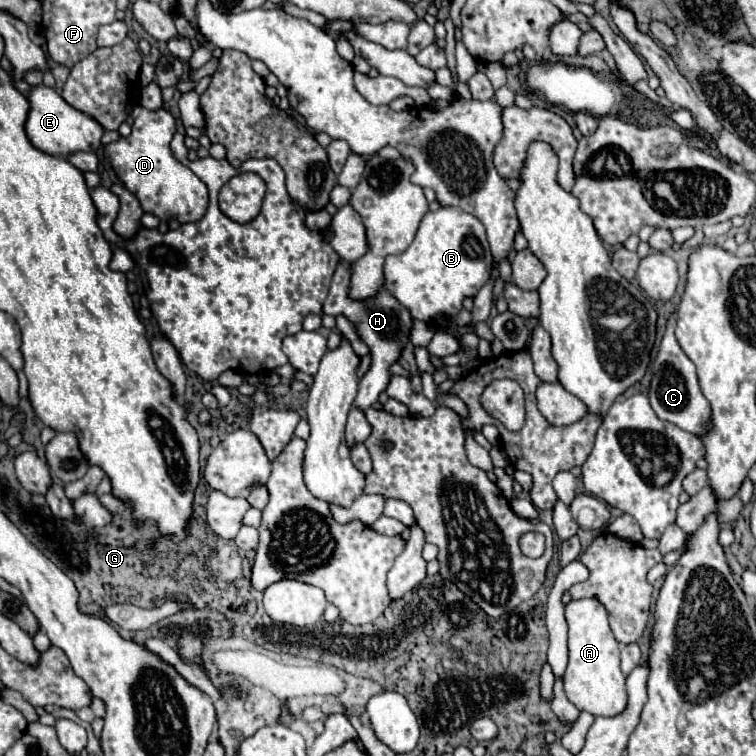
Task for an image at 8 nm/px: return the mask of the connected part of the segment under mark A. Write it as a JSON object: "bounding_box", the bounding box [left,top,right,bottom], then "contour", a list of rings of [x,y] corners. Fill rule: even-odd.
{"bounding_box":[563,599,627,717],"contour":[[[595,599],[571,601],[565,607],[565,617],[569,623],[569,665],[563,675],[567,699],[595,717],[619,715],[627,705],[625,675],[619,669],[619,643],[609,629],[603,605]]]}

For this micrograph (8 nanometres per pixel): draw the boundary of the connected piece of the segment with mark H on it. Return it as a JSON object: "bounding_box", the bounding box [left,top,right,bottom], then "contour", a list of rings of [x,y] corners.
{"bounding_box":[323,263,411,411],"contour":[[[341,263],[335,269],[329,295],[327,295],[325,303],[323,303],[323,313],[325,315],[333,315],[333,317],[337,317],[339,313],[343,313],[355,325],[355,331],[361,337],[361,341],[365,341],[369,345],[369,349],[371,349],[371,357],[373,357],[371,369],[359,381],[359,393],[357,393],[357,397],[353,401],[353,405],[357,409],[365,411],[365,409],[369,409],[377,401],[379,393],[385,391],[385,387],[387,387],[387,381],[391,377],[389,365],[399,359],[403,345],[409,341],[411,315],[385,289],[381,289],[375,297],[365,299],[365,301],[353,301],[353,299],[349,299],[349,269],[345,265],[341,265]]]}

